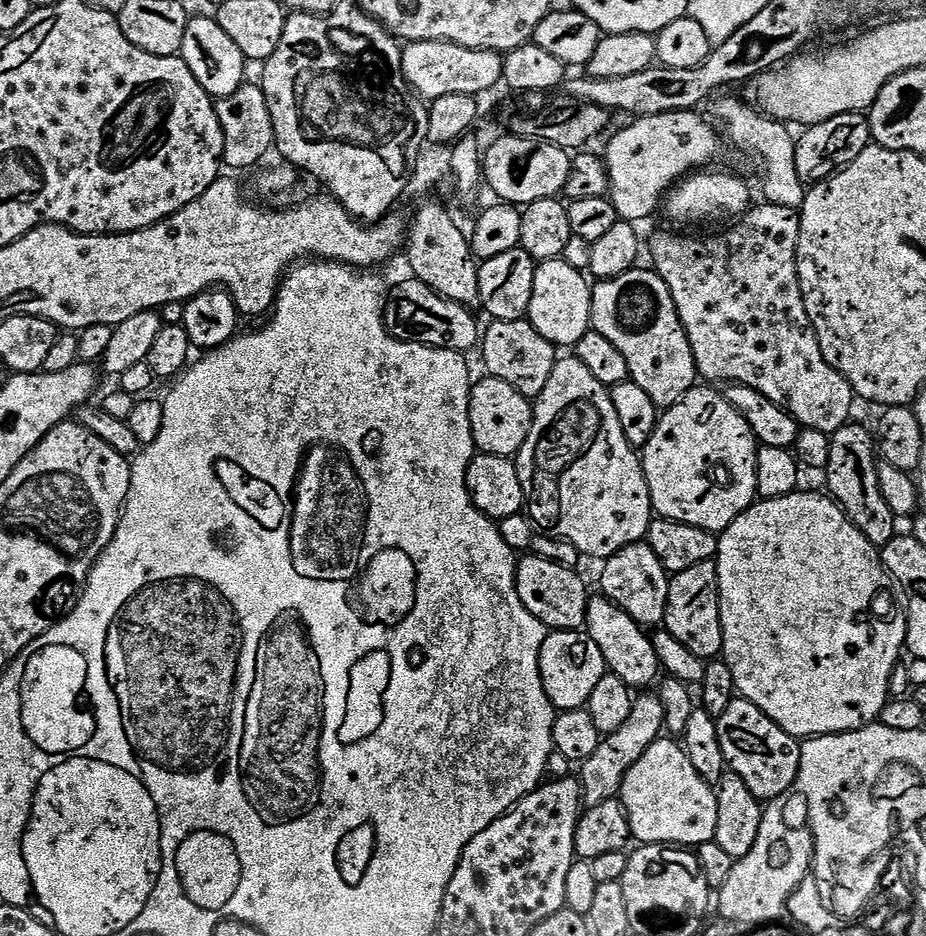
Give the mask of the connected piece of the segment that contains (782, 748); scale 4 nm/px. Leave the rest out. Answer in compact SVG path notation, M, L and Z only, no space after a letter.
M733 698L730 706L726 706L726 714L718 717L718 742L722 742L722 754L726 758L728 768L746 782L750 794L754 794L761 802L777 800L780 795L786 794L800 773L800 746L801 741L797 737L786 734L782 726L778 726L758 706L754 706L743 698Z

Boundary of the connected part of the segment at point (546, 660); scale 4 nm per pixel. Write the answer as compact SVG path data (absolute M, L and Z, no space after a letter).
M549 631L540 651L540 673L553 708L560 712L573 712L576 708L584 708L590 694L594 694L594 686L598 686L598 682L602 682L606 675L602 650L598 650L598 642L588 637L587 631Z

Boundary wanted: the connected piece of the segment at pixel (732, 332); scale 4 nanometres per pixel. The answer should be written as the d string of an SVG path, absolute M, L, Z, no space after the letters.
M760 202L760 205L757 206L756 204L750 207L731 227L733 228L729 232L720 232L717 236L675 236L672 232L656 232L652 236L652 260L656 263L653 264L654 271L666 282L666 286L674 298L674 306L678 310L680 321L688 335L690 350L694 354L697 373L703 379L705 376L708 379L705 381L708 382L728 380L729 385L750 386L754 390L758 390L758 394L766 394L766 398L770 398L770 402L774 402L779 408L789 412L800 423L801 429L813 428L829 434L838 431L839 428L843 428L853 419L852 400L854 401L854 393L850 382L846 382L846 378L842 378L842 374L838 374L838 370L834 370L834 366L830 366L826 362L826 358L818 346L816 332L813 330L810 318L806 314L806 302L800 289L798 262L796 261L798 238L800 237L799 211L795 208Z

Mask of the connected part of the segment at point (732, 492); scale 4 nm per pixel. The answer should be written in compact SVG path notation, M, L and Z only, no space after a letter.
M704 387L708 388L691 388L679 404L667 409L657 419L654 434L642 449L642 463L652 499L652 510L657 517L686 522L686 526L698 526L707 532L719 534L725 532L730 522L734 522L734 518L741 516L758 499L758 441L746 418L742 418L742 414L730 406L727 395L723 391L715 392L712 389L715 387Z

